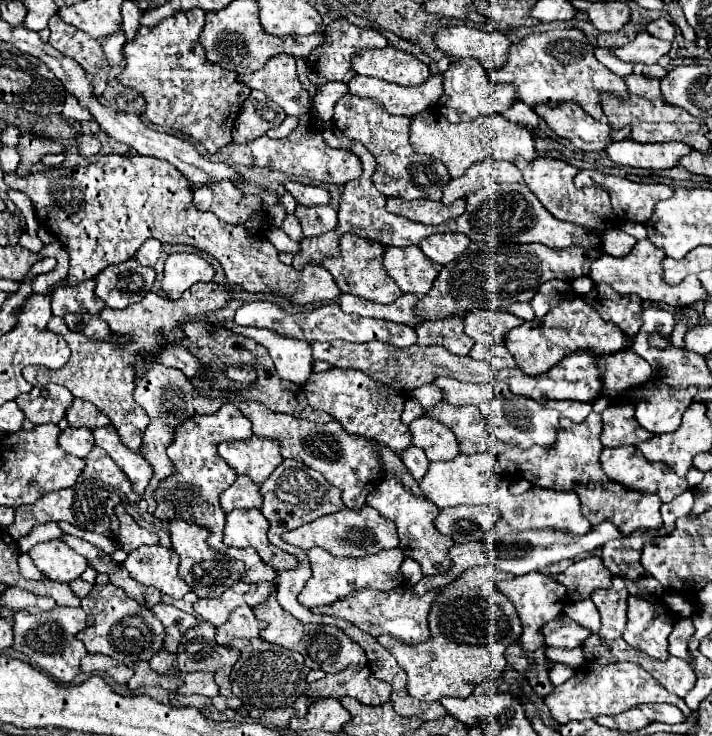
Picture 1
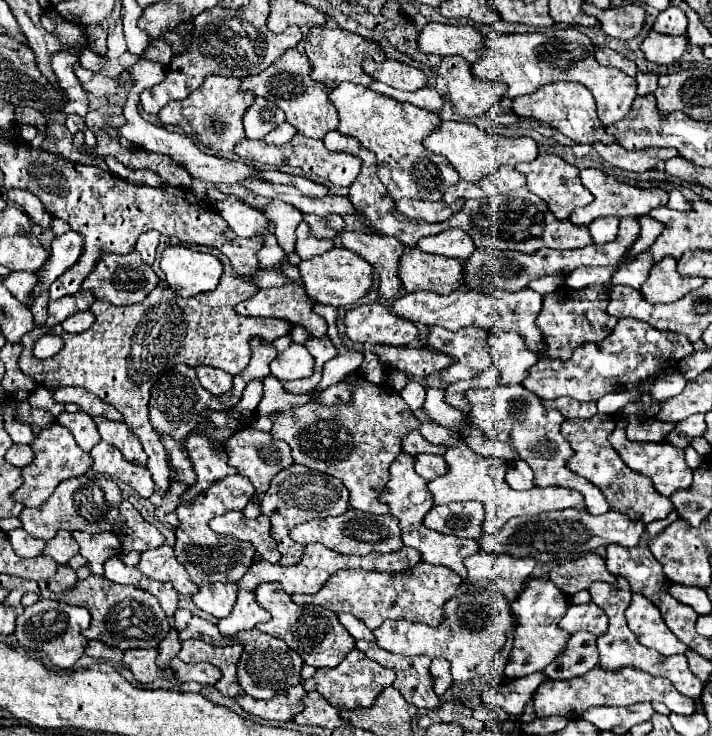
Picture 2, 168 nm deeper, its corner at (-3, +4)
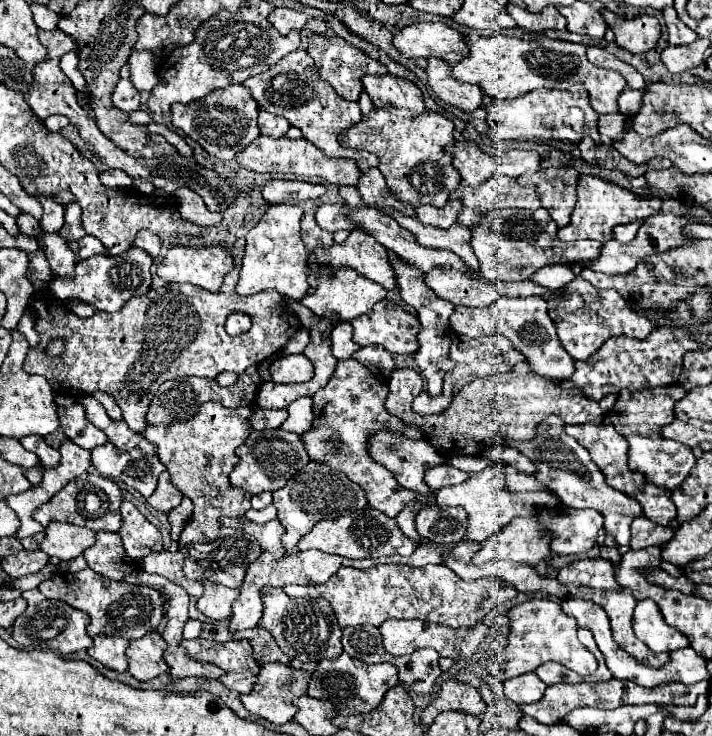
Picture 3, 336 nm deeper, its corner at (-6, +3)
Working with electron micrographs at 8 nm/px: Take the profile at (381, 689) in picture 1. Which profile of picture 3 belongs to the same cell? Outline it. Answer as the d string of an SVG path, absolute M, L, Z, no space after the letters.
M342 653L338 659L322 659L312 673L312 681L308 685L308 695L314 699L326 699L332 701L336 711L342 715L358 715L358 713L370 713L376 709L386 691L398 685L398 669L390 663L380 665L368 665L362 663L346 653Z

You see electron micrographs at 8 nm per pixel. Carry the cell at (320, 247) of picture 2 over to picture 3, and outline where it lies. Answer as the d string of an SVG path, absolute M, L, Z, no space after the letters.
M308 209L308 211L304 211L304 217L302 217L302 241L308 251L314 251L316 247L330 247L334 243L332 233L322 231L318 227L318 223L314 219L314 211L316 209Z

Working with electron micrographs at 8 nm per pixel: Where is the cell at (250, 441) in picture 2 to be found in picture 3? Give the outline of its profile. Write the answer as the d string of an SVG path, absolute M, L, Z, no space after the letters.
M284 429L252 431L248 435L246 443L242 447L238 447L236 455L240 457L240 463L230 473L230 483L232 483L232 487L244 489L250 495L282 489L286 485L286 481L310 461L300 435L284 431Z

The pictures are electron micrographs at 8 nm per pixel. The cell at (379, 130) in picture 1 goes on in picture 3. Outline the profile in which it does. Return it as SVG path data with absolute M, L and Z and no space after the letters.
M372 109L368 119L362 119L350 131L340 133L338 141L342 143L342 147L364 149L364 151L374 153L380 159L380 173L384 175L390 191L400 201L406 201L406 203L410 203L414 207L418 207L418 205L442 207L442 205L448 203L450 191L460 187L460 175L452 167L452 155L446 151L448 145L456 143L456 139L454 139L454 123L450 119L446 119L444 115L440 115L440 113L424 111L418 117L398 117L398 115L394 115L390 111L384 111L384 109Z

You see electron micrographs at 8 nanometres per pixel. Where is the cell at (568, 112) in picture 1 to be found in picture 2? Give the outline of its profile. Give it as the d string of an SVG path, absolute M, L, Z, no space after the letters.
M555 82L539 88L537 92L515 98L513 100L513 112L519 118L535 118L541 120L559 132L563 132L567 138L571 138L577 144L593 144L593 142L603 142L603 144L613 144L615 138L611 138L605 128L601 126L597 112L595 112L595 100L593 94L577 82Z

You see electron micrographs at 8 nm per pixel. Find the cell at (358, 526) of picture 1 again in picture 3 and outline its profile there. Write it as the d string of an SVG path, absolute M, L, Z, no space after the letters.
M366 507L352 515L344 515L338 519L320 521L310 533L306 533L298 541L298 549L318 549L324 553L334 553L350 559L366 559L366 557L384 557L384 555L410 555L418 547L416 541L408 539L400 529L396 519L382 515L382 511L374 511Z

